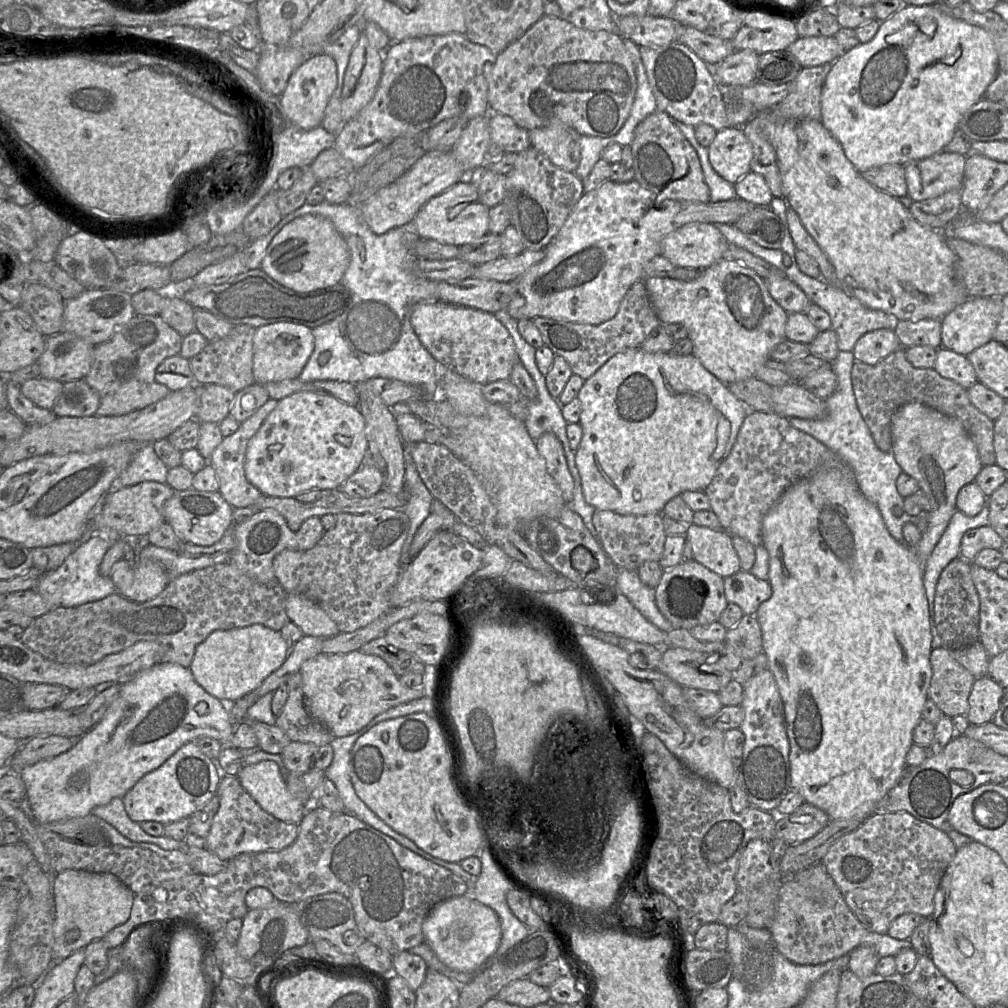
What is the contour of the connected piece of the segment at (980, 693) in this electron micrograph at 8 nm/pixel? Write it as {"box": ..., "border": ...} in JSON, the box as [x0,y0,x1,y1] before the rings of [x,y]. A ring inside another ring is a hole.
{"box":[966,676,1004,725],"border":[[[990,676],[977,678],[968,697],[969,711],[966,715],[971,725],[991,722],[997,712],[1004,689]]]}

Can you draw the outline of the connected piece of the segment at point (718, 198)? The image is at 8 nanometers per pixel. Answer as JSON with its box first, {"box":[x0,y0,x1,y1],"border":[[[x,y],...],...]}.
{"box":[671,118,737,202],"border":[[[671,118],[671,120],[697,152],[702,167],[704,180],[707,183],[710,191],[710,202],[723,202],[737,198],[734,184],[724,180],[710,164],[708,148],[703,147],[697,141],[695,137],[695,127],[683,124],[673,118]]]}

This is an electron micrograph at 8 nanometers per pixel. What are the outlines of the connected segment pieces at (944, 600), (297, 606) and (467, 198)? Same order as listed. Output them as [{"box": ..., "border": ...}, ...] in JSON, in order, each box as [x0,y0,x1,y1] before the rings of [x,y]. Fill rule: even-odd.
[{"box":[934,557,980,650],"border":[[[959,557],[941,572],[934,598],[934,619],[942,647],[954,650],[979,641],[980,602],[971,577],[971,563]]]},{"box":[285,594,340,639],"border":[[[287,594],[285,608],[289,620],[306,636],[325,639],[340,633],[337,624],[327,613],[316,602],[305,596]]]},{"box":[408,179,489,246],"border":[[[464,179],[430,199],[408,226],[420,238],[444,244],[463,246],[476,242],[489,233],[489,210],[479,199],[477,188]]]}]

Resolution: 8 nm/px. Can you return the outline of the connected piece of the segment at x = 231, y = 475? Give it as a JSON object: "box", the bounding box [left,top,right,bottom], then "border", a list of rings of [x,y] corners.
{"box":[208,398,279,508],"border":[[[270,398],[256,413],[240,423],[236,432],[224,437],[208,460],[208,463],[214,468],[218,479],[218,492],[233,508],[252,506],[263,495],[258,488],[247,480],[244,471],[244,459],[250,439],[258,431],[271,411],[276,408],[278,402],[279,400]]]}

